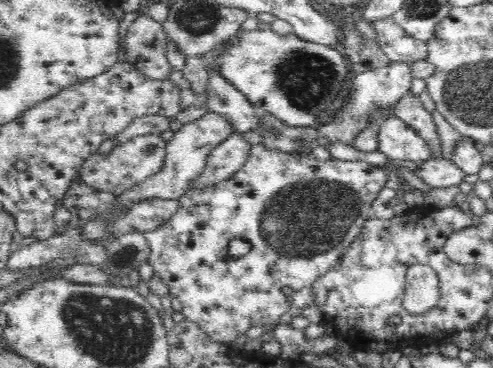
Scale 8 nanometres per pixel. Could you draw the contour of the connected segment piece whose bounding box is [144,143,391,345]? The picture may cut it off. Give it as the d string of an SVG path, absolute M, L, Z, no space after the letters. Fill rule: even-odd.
M260 143L251 144L249 146L248 156L245 163L236 174L210 190L190 190L186 191L180 198L180 208L175 212L168 222L155 229L144 232L148 246L150 247L149 262L160 282L164 282L164 286L168 288L169 296L174 296L182 304L182 314L190 322L193 322L198 328L202 329L213 341L225 344L228 341L235 341L238 336L246 334L252 326L273 326L278 325L280 317L288 312L291 308L292 292L301 288L310 288L314 281L324 276L332 267L334 267L344 249L356 238L357 234L363 229L363 224L373 217L372 203L380 196L382 189L391 184L387 168L370 164L366 159L358 159L353 161L345 161L336 158L320 161L315 159L314 155L308 156L290 156L278 150L266 150ZM236 238L246 238L250 242L250 250L242 256L234 256L230 254L230 242Z

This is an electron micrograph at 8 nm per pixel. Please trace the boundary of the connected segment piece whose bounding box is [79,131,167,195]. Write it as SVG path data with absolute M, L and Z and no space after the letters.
M142 131L129 138L128 142L122 144L120 148L114 148L108 158L103 158L94 154L88 158L86 164L80 170L79 178L84 184L100 191L120 194L131 184L143 181L147 176L158 172L165 161L167 153L167 141L157 134L144 134Z

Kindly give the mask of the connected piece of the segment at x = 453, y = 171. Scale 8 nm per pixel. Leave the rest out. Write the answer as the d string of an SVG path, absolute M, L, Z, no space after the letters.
M428 158L422 161L422 168L416 174L432 188L460 186L468 176L468 173L450 158Z

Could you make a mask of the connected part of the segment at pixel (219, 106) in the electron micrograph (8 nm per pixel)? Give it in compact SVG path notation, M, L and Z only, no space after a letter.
M215 64L210 68L208 95L211 112L226 121L230 129L246 132L258 126L249 100L217 73Z

